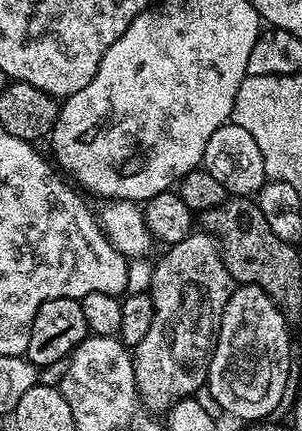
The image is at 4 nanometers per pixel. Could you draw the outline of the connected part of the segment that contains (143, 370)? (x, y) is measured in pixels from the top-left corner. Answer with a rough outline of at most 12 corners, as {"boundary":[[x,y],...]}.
{"boundary":[[194,230],[152,272],[132,357],[153,413],[207,385],[234,287]]}

